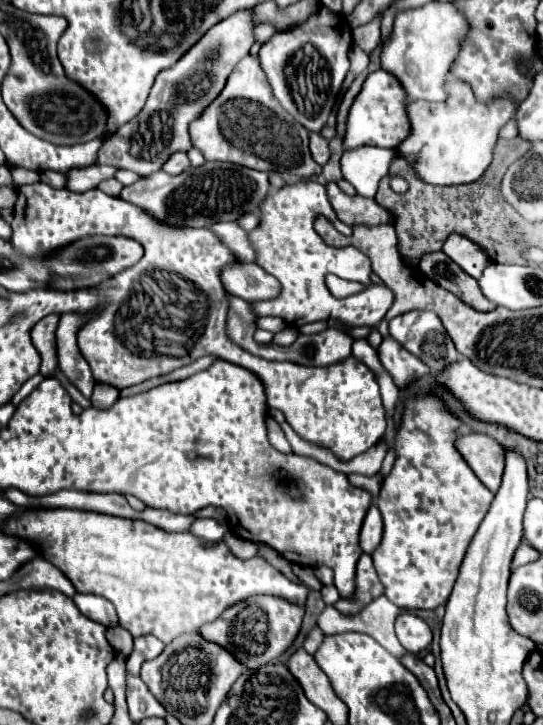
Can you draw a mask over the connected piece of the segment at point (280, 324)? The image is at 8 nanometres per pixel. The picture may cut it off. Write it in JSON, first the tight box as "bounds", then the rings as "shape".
{"bounds":[258,317,284,331],"shape":[[[258,317],[258,329],[266,329],[266,331],[282,331],[284,329],[284,321],[280,317]]]}

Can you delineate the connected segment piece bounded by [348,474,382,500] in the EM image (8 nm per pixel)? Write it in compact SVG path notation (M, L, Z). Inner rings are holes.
M350 474L348 476L350 476L348 477L348 479L353 486L366 489L371 493L374 500L377 499L382 482L382 478L379 475L373 477L366 477L358 474ZM354 476L360 476L360 477L354 477Z

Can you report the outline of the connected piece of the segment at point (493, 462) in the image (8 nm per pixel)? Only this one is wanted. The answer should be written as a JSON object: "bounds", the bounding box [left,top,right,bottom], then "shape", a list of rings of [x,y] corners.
{"bounds":[458,435,504,491],"shape":[[[462,435],[458,439],[458,451],[478,475],[478,479],[492,491],[500,487],[504,467],[504,447],[488,435]]]}

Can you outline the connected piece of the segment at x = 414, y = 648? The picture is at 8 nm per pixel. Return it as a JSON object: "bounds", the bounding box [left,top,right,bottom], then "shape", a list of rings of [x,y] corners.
{"bounds":[396,613,432,653],"shape":[[[402,613],[396,619],[396,635],[402,647],[412,653],[420,653],[422,649],[430,647],[430,641],[432,641],[432,631],[426,625],[426,621],[422,621],[412,613]]]}

